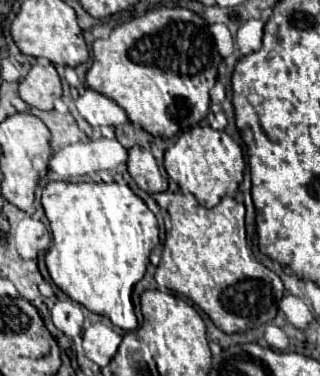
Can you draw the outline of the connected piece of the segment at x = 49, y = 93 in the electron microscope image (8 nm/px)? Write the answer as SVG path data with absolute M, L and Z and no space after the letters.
M36 63L20 83L20 97L42 111L50 111L54 107L54 99L62 95L60 77L50 63Z

